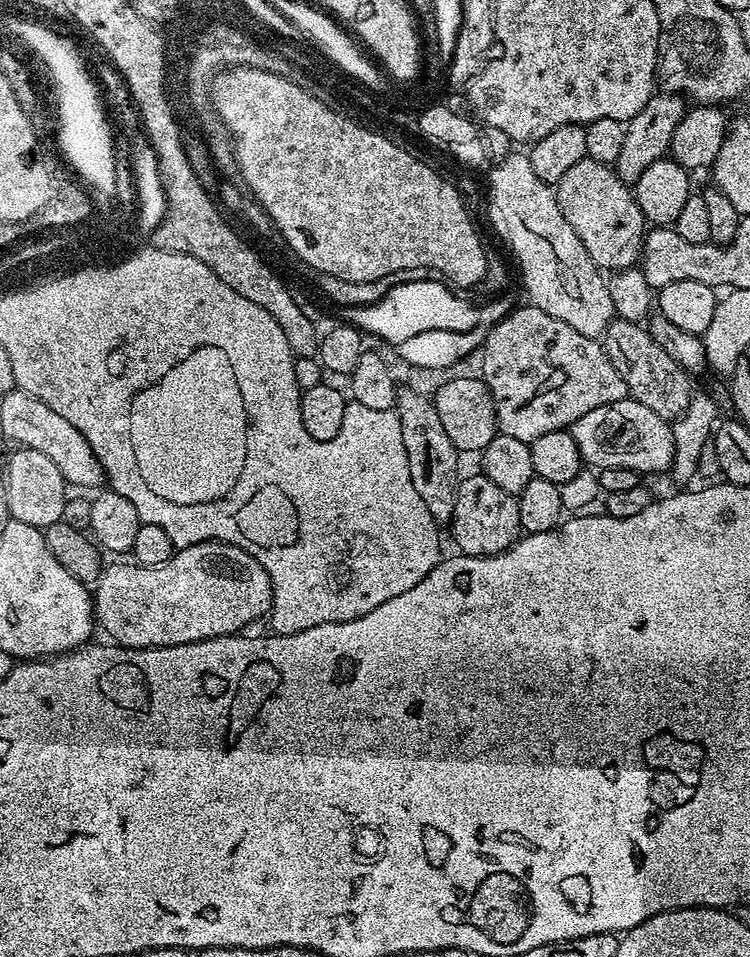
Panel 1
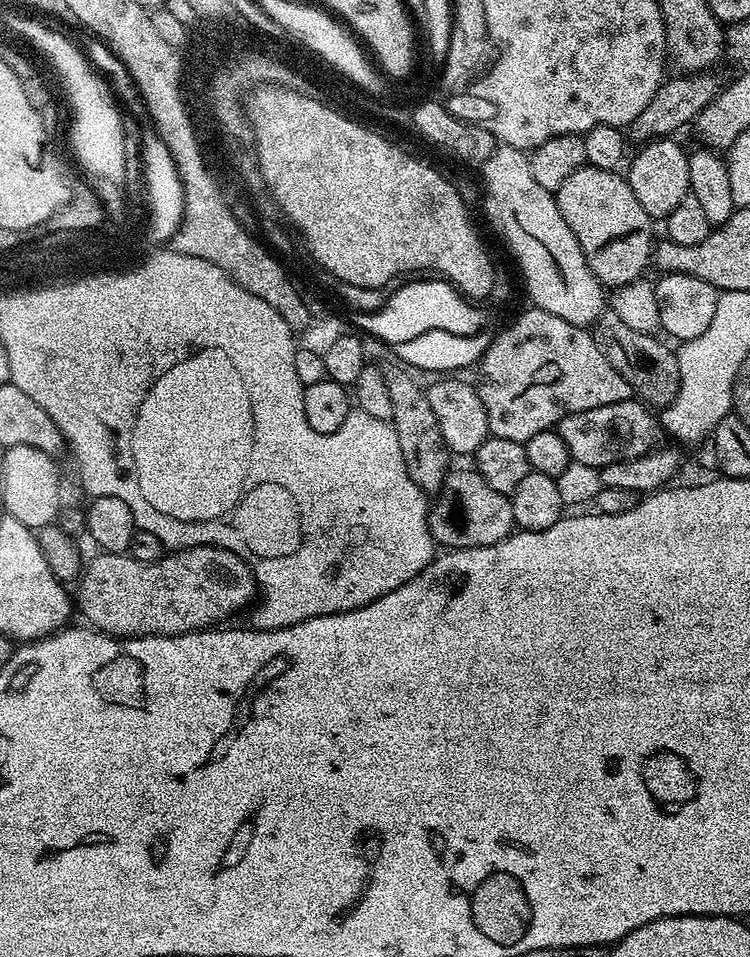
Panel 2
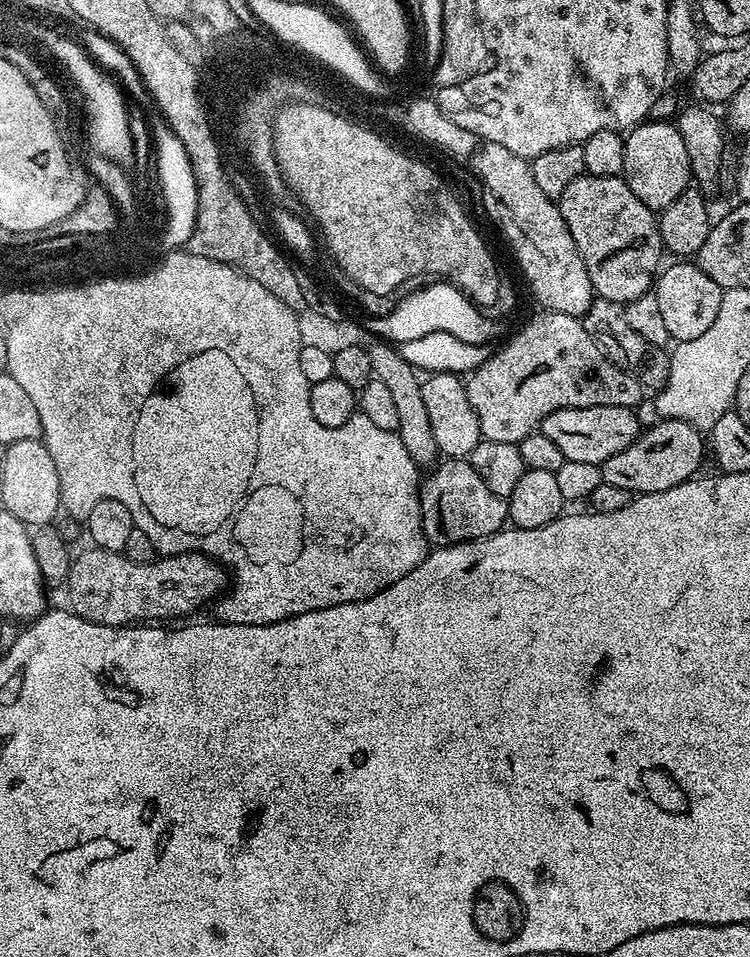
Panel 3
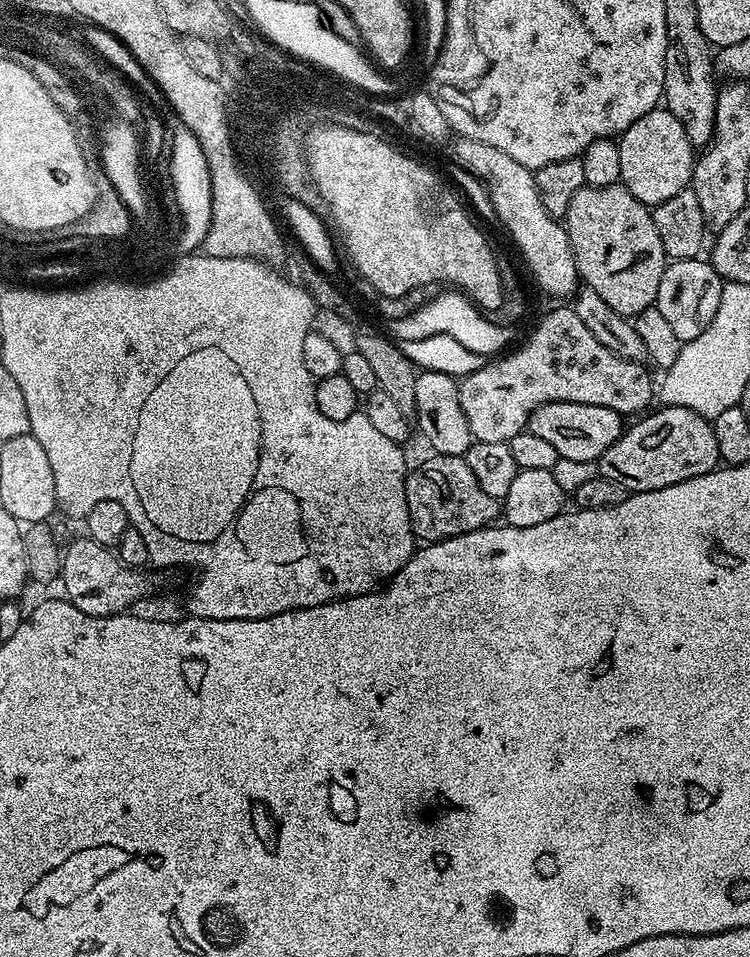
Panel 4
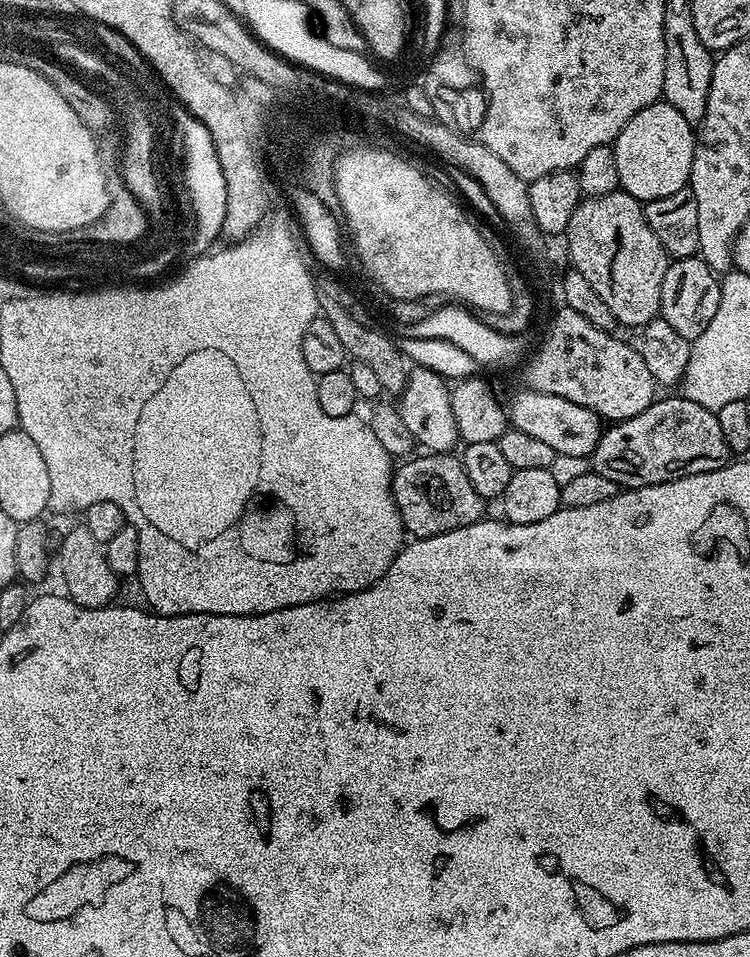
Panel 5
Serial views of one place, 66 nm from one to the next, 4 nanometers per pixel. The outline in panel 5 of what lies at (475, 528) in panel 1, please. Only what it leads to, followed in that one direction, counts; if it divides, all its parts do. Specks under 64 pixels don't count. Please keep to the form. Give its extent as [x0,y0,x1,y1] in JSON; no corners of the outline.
[392,452,486,537]

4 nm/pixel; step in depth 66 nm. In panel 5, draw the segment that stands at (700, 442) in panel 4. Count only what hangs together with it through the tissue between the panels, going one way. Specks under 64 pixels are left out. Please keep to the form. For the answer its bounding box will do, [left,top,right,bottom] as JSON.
[590,394,730,490]

